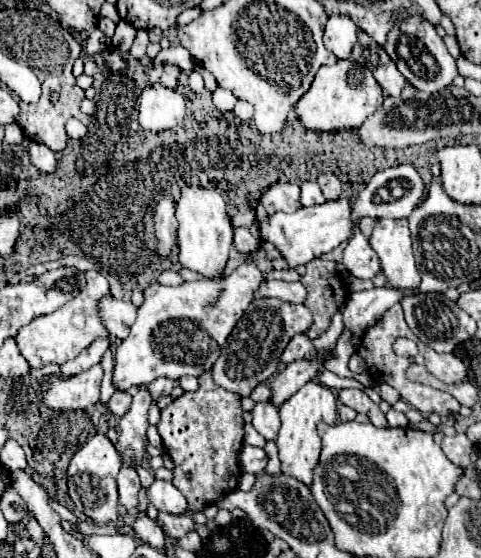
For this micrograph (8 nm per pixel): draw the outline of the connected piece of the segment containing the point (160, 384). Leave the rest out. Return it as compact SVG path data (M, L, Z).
M156 379L156 381L152 381L148 385L148 391L152 395L152 401L156 403L160 395L170 395L172 387L176 387L176 385L178 385L178 381L172 381L172 379Z

